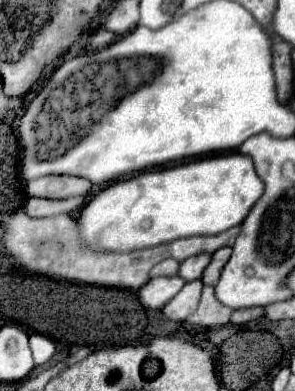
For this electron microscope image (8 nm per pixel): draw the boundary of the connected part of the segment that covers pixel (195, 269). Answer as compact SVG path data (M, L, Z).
M199 254L199 256L187 258L187 260L181 264L179 276L185 278L187 282L189 282L189 280L199 280L199 278L203 278L203 270L205 270L207 264L211 262L211 256L213 256L213 254Z

